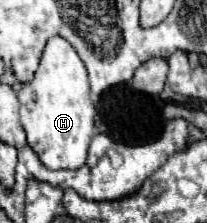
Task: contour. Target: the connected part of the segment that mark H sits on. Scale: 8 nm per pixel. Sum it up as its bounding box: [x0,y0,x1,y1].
[20,36,94,170]

